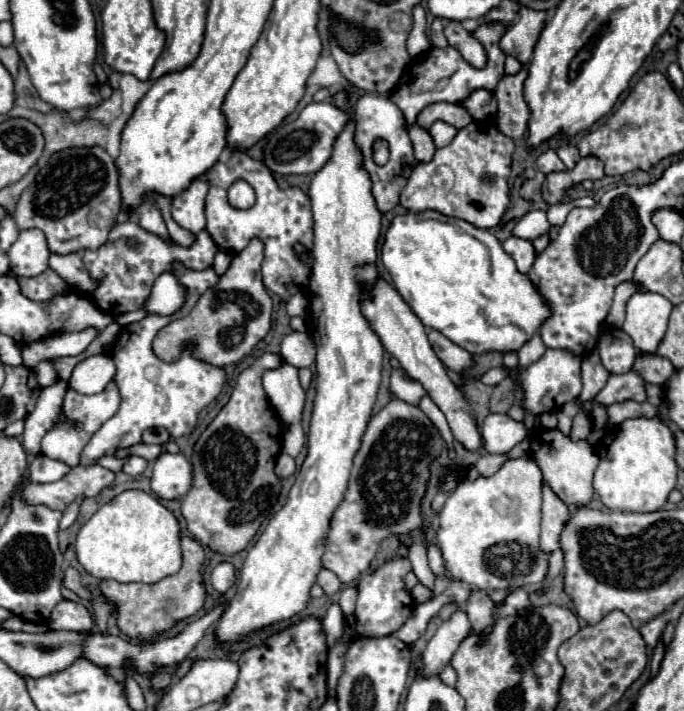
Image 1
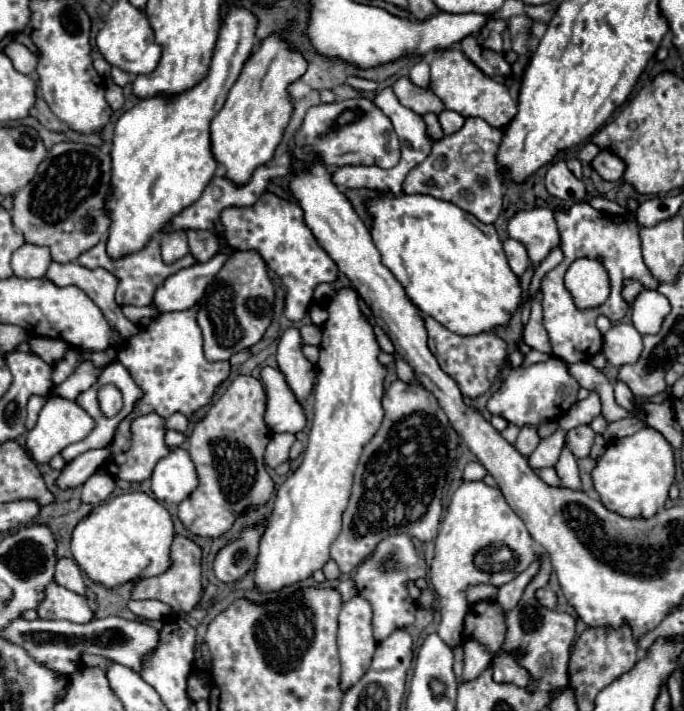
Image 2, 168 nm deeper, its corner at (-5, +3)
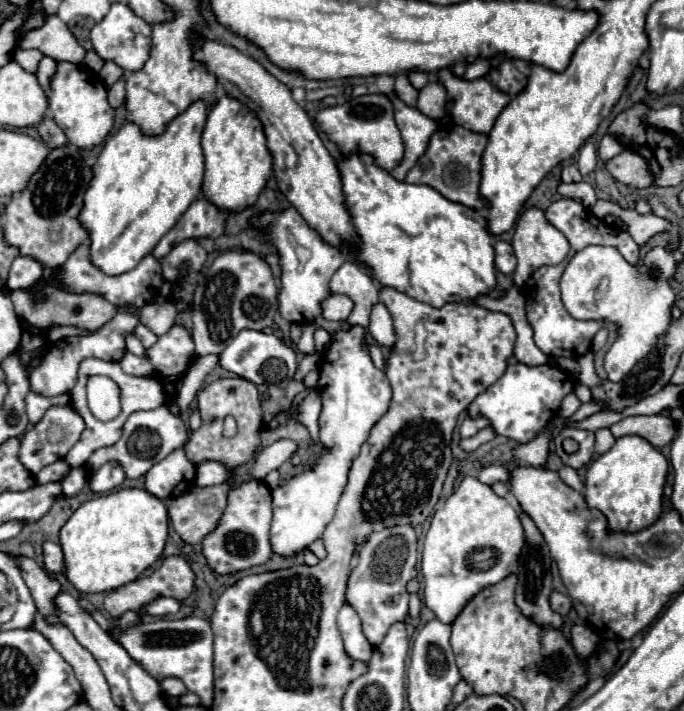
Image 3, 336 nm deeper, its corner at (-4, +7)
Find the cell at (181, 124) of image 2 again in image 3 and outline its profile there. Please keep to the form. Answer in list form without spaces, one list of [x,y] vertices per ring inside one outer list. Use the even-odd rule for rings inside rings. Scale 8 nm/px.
[[[195,100],[183,114],[175,116],[161,134],[149,136],[135,122],[125,122],[115,134],[105,140],[105,146],[93,166],[93,180],[85,192],[85,204],[79,222],[91,234],[91,262],[105,274],[123,274],[137,266],[147,256],[165,232],[169,232],[189,204],[201,196],[205,156],[201,150],[201,134],[207,122],[209,106],[205,100]]]

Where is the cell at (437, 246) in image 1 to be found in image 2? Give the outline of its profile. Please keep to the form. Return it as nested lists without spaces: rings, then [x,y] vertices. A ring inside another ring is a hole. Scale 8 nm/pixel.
[[[382,192],[366,202],[366,210],[372,224],[372,240],[380,250],[382,264],[404,286],[406,296],[422,314],[432,316],[448,330],[462,336],[488,332],[494,326],[506,324],[510,320],[512,312],[520,304],[522,288],[514,272],[508,268],[502,242],[492,224],[482,224],[456,204],[428,194],[394,196],[392,192]]]

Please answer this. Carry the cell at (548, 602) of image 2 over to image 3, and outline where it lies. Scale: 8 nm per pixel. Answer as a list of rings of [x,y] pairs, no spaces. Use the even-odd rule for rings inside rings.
[[[555,590],[551,592],[549,602],[551,602],[551,608],[553,608],[555,612],[559,612],[561,616],[565,616],[565,614],[569,612],[569,608],[571,608],[569,596],[565,596],[565,594],[561,594],[561,592],[555,592]]]

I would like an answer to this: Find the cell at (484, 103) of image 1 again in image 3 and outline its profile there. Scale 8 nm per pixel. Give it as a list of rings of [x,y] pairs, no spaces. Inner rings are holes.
[[[443,68],[437,72],[437,80],[439,84],[447,90],[447,100],[449,100],[449,112],[455,124],[465,126],[467,130],[473,132],[481,132],[481,134],[489,134],[497,116],[501,114],[501,110],[509,104],[509,96],[505,92],[501,92],[499,88],[495,88],[487,78],[479,78],[479,80],[463,80],[459,76],[455,76],[449,68]]]

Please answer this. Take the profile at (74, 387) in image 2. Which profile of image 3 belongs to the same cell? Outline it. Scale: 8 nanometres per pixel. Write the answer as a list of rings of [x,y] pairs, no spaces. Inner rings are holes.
[[[29,392],[27,394],[27,416],[29,416],[29,422],[35,424],[41,420],[41,416],[45,414],[47,408],[55,406],[55,404],[69,404],[69,394],[59,394],[59,396],[43,396],[43,394],[37,394],[37,392]]]

